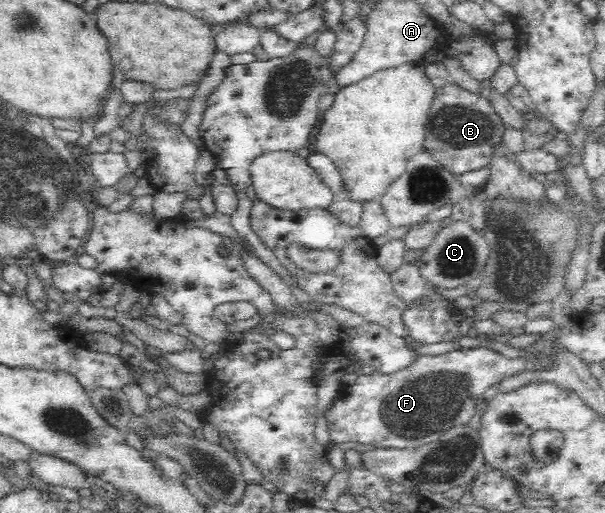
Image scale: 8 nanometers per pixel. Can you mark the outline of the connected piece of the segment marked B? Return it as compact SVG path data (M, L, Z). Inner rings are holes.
M450 82L436 90L425 122L423 150L430 153L446 172L457 177L490 165L494 150L503 144L506 127L504 119L496 114L480 91L466 90Z

